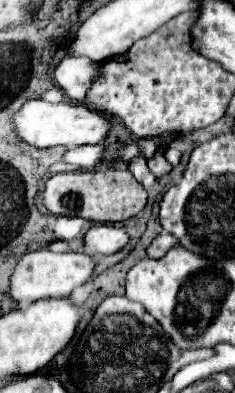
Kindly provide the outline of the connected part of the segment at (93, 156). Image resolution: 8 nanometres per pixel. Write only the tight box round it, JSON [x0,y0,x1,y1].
[64,144,106,168]

